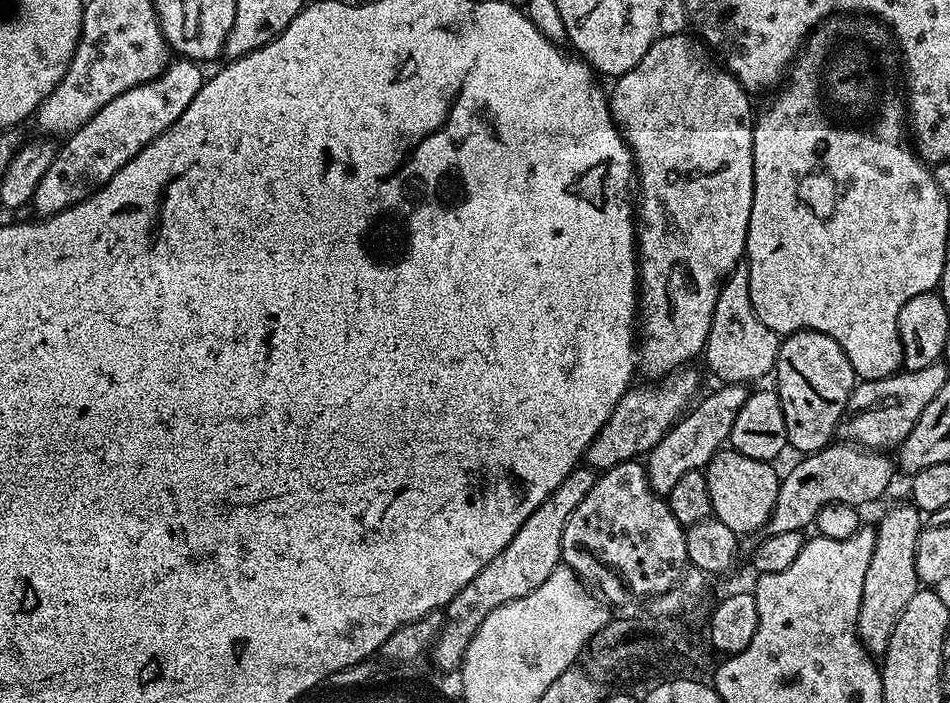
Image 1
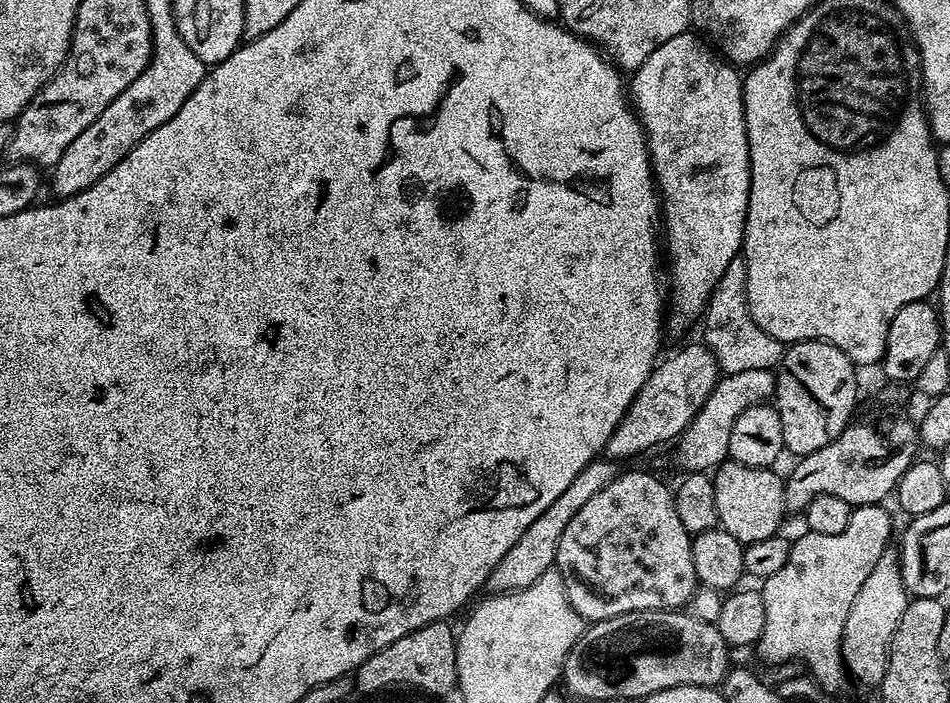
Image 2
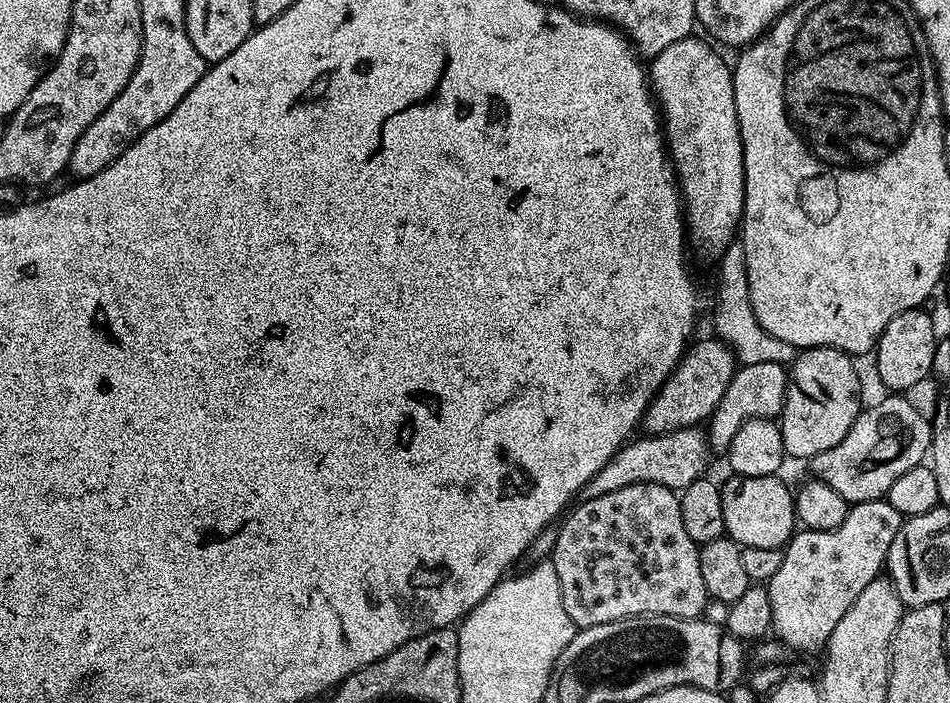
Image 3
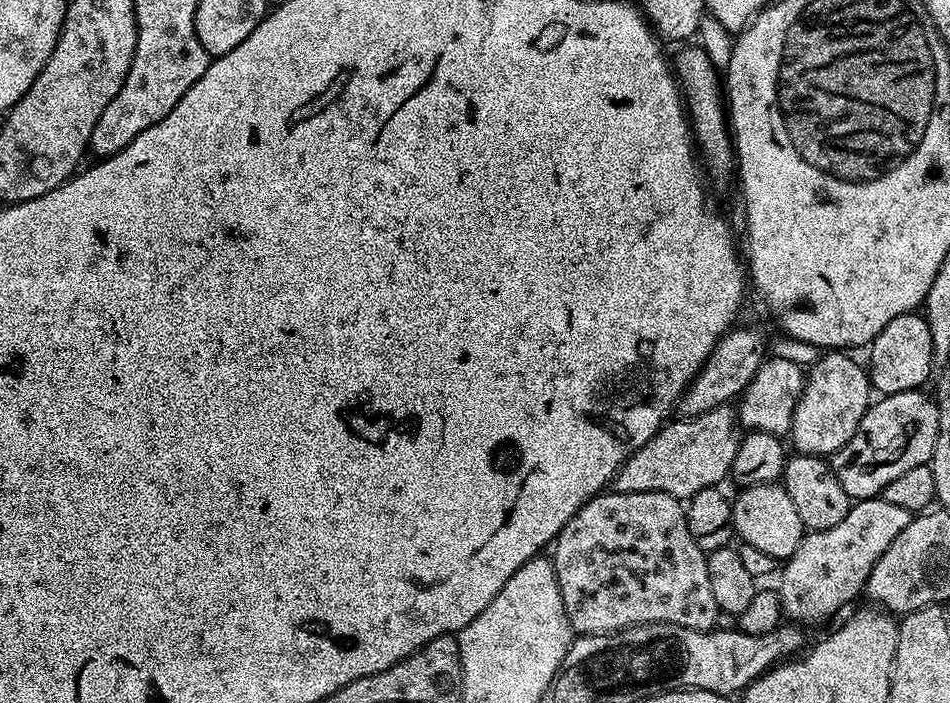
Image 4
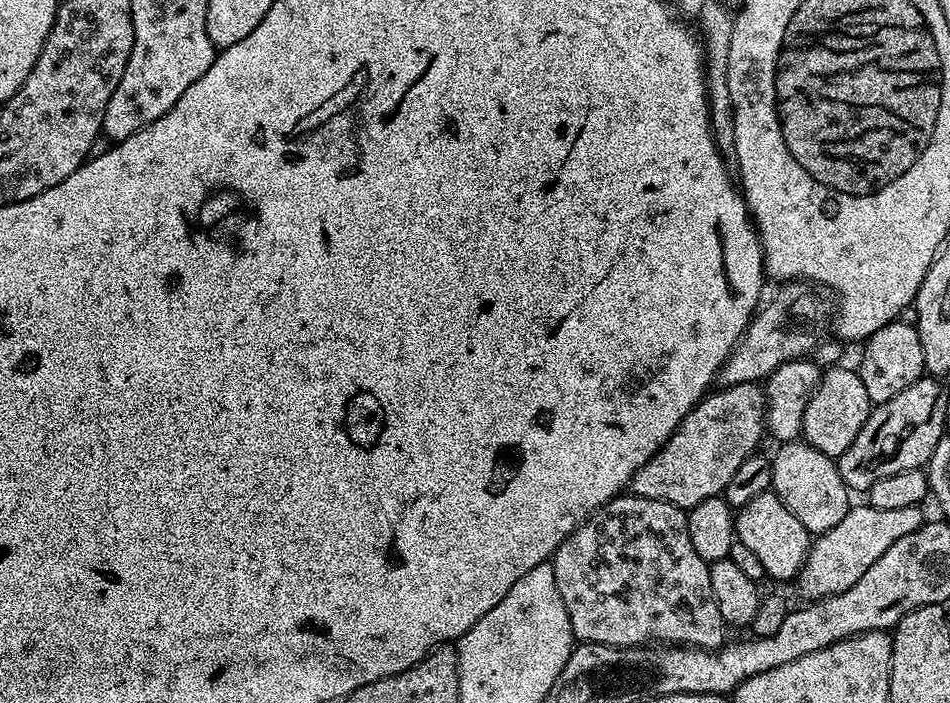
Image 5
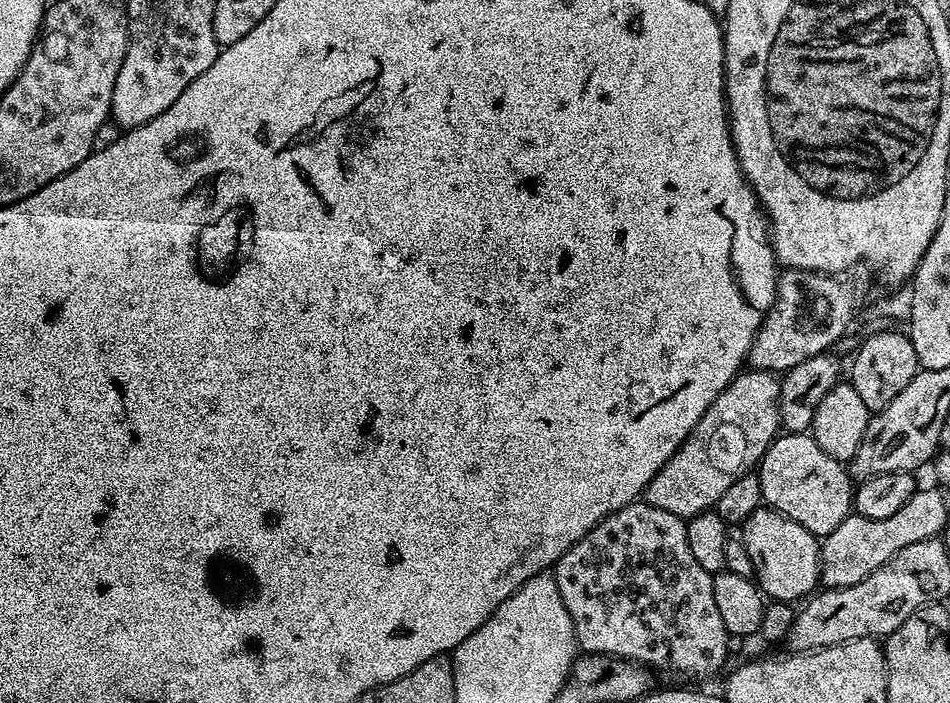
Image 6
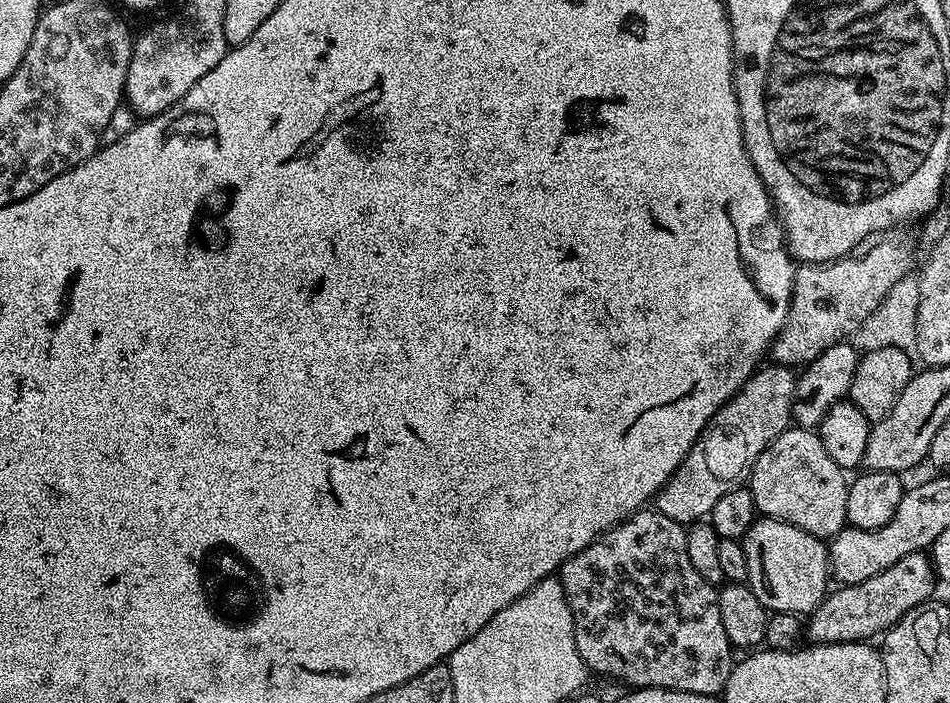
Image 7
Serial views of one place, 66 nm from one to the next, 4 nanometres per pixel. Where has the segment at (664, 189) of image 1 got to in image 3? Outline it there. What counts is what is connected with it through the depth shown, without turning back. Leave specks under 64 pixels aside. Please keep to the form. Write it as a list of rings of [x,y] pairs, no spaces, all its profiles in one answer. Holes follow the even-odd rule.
[[[693,34],[674,42],[674,46],[666,46],[650,60],[650,88],[658,101],[658,111],[662,117],[662,135],[666,141],[667,151],[670,153],[673,168],[676,169],[676,179],[680,185],[682,207],[686,221],[686,236],[700,252],[709,252],[713,258],[719,257],[738,232],[738,225],[744,218],[744,155],[742,154],[742,134],[738,130],[738,110],[734,110],[734,82],[732,81],[732,68],[711,48],[713,45],[707,39],[699,40],[699,35]]]

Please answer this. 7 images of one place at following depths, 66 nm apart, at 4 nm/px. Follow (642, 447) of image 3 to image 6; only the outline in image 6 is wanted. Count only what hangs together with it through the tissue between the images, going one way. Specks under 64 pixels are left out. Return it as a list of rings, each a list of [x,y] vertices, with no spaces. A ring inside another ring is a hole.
[[[755,370],[741,371],[740,375],[734,377],[726,386],[726,390],[722,390],[722,394],[714,398],[706,414],[702,414],[692,433],[684,439],[678,451],[668,459],[666,466],[662,466],[658,474],[654,474],[654,478],[644,490],[643,503],[658,506],[658,510],[667,510],[669,514],[681,516],[686,522],[698,514],[715,509],[722,494],[726,494],[726,490],[730,490],[730,486],[734,486],[738,478],[742,478],[759,465],[766,450],[781,431],[780,381],[781,377],[777,373]]]

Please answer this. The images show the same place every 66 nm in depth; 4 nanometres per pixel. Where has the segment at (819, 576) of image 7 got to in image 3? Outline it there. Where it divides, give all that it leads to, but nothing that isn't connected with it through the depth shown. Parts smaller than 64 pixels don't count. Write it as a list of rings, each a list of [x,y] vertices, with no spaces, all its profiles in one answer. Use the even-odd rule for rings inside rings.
[[[733,475],[731,479],[723,481],[720,490],[724,531],[728,539],[741,548],[759,546],[769,550],[783,549],[798,528],[793,489],[788,489],[787,482],[780,480],[779,475],[762,478]]]

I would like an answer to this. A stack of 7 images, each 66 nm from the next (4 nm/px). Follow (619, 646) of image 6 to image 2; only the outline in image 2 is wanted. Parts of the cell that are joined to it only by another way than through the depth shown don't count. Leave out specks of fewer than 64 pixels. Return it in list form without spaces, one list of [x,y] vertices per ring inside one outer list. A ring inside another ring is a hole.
[[[621,471],[610,486],[602,486],[594,498],[586,501],[562,533],[554,567],[564,580],[570,606],[574,606],[585,622],[609,620],[631,612],[680,610],[689,603],[698,587],[692,536],[678,519],[673,489],[667,488],[652,472]]]

